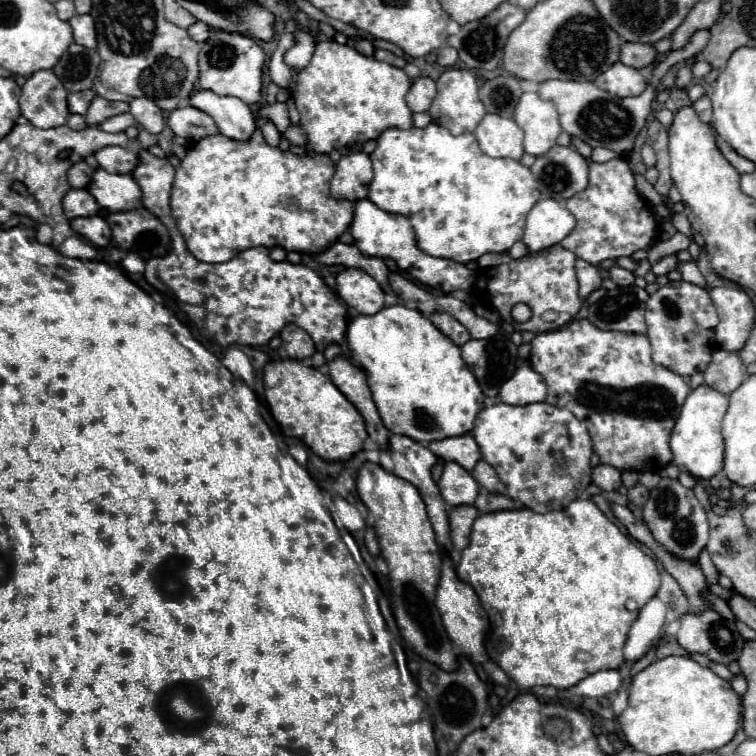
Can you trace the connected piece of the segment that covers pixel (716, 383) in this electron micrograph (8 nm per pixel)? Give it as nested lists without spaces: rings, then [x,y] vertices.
[[[716,350],[712,362],[704,370],[704,382],[720,394],[732,394],[744,380],[744,368],[738,354]]]

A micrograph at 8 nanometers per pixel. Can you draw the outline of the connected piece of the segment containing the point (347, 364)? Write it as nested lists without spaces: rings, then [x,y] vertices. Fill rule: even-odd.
[[[338,356],[328,362],[330,378],[340,388],[340,392],[358,408],[362,418],[366,420],[368,436],[382,448],[388,446],[390,432],[382,426],[380,414],[376,410],[376,404],[372,402],[372,394],[368,390],[366,374],[362,368],[358,368],[350,358]]]

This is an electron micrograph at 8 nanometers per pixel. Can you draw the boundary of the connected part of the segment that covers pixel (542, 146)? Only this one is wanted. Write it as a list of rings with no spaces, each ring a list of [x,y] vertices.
[[[532,92],[520,96],[514,110],[514,122],[524,130],[524,150],[532,156],[542,156],[554,148],[562,132],[556,106],[540,100],[540,96]]]

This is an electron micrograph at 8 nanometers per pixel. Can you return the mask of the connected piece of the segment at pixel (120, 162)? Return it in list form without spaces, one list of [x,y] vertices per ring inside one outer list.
[[[106,146],[102,150],[98,150],[96,160],[100,164],[100,168],[112,172],[112,174],[128,174],[134,170],[138,158],[136,154],[120,148],[120,146]]]

